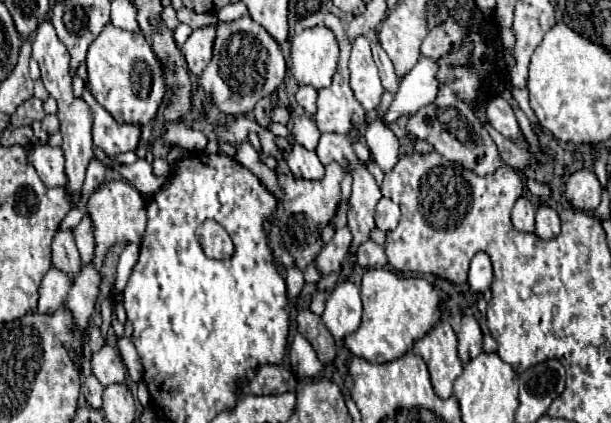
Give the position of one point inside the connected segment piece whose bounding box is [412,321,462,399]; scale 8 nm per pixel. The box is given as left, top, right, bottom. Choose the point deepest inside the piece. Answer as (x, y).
(438, 347)

